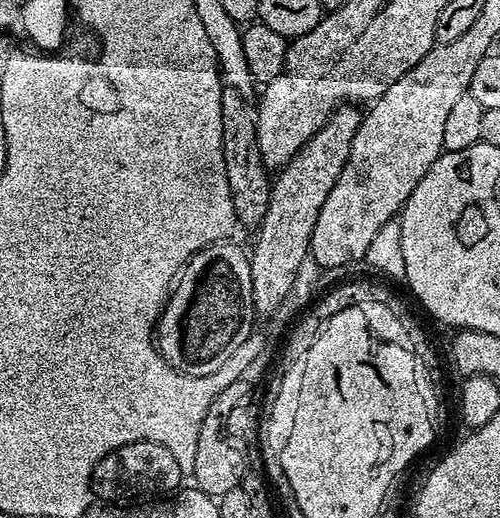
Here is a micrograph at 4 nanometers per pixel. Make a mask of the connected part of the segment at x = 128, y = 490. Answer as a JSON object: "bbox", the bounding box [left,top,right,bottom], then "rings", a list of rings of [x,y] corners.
{"bbox":[92,440,184,502],"rings":[[[139,440],[108,452],[97,462],[92,471],[92,489],[99,499],[108,500],[104,502],[124,502],[126,498],[148,496],[142,498],[145,499],[173,493],[181,487],[182,479],[184,473],[170,450],[161,443]]]}

